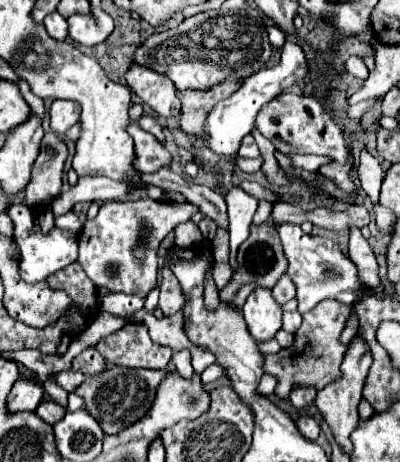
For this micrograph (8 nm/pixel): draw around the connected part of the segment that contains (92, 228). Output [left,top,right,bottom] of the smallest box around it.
[79,188,199,300]

